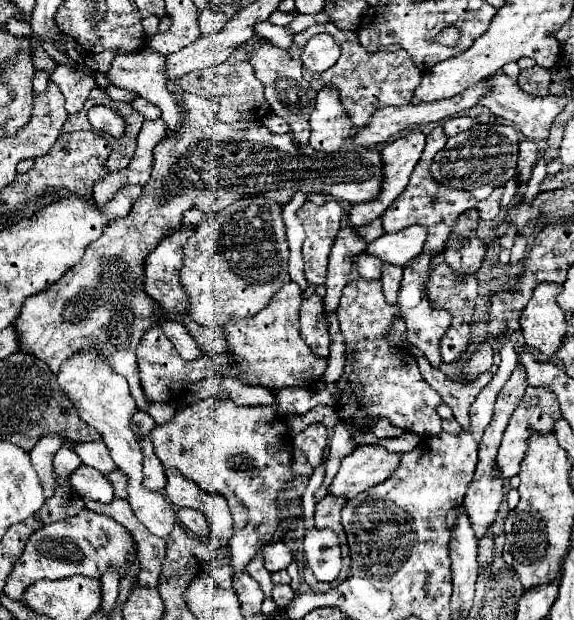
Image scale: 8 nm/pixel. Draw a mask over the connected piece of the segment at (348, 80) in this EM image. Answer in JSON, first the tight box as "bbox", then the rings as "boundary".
{"bbox":[288,22,422,124],"boundary":[[[332,22],[326,24],[314,24],[310,28],[306,28],[304,32],[294,36],[294,44],[288,50],[292,58],[300,58],[300,48],[304,46],[304,40],[310,40],[310,36],[328,32],[334,36],[334,40],[340,44],[342,56],[338,58],[338,62],[334,66],[330,66],[324,72],[308,72],[304,70],[304,78],[310,82],[310,86],[320,92],[322,88],[338,88],[342,106],[348,112],[348,120],[352,124],[366,124],[366,120],[384,106],[402,106],[402,104],[410,104],[416,92],[416,86],[420,84],[422,72],[414,66],[412,58],[408,58],[406,50],[402,46],[382,46],[376,52],[368,52],[364,48],[360,48],[360,42],[356,38],[354,32],[350,30],[340,30],[336,28]]]}

